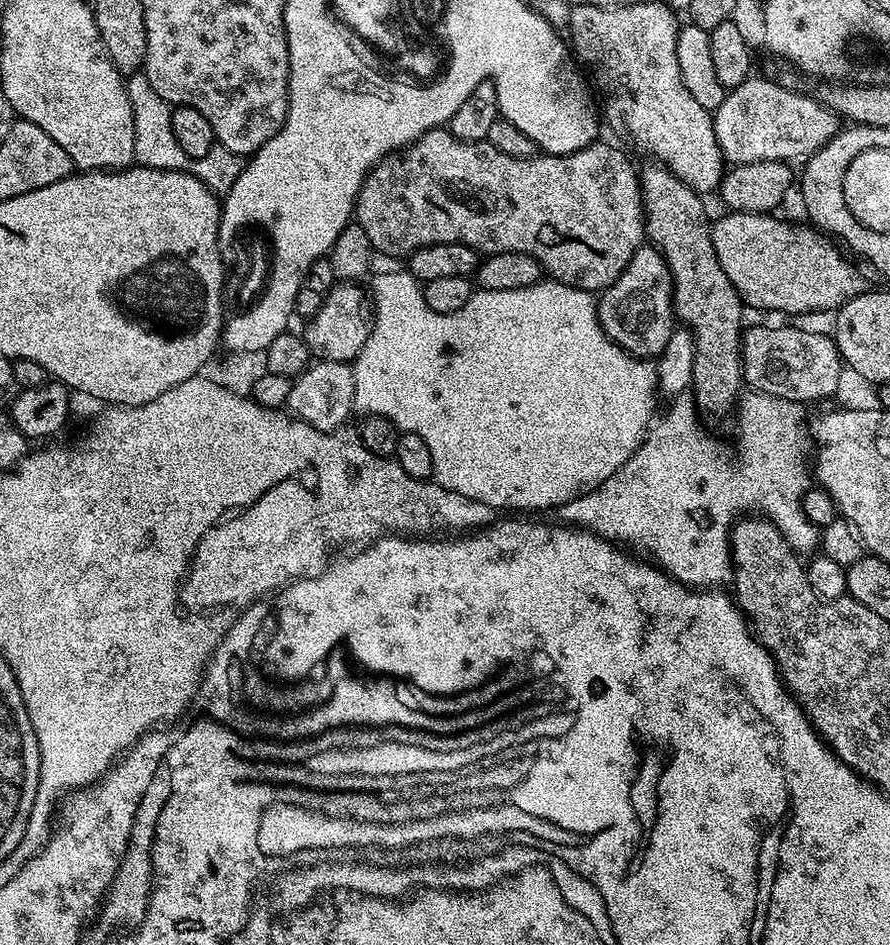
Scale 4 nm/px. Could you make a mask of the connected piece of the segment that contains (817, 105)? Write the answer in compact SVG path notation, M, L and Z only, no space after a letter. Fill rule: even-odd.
M756 74L725 95L712 125L725 161L735 166L767 160L803 161L836 136L842 120L815 95L803 96L800 90L783 88L775 79L763 80Z

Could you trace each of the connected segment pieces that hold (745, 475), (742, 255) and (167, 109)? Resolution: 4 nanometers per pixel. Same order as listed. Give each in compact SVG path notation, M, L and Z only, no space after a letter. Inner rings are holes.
M691 391L679 392L671 401L671 404L672 409L670 409L661 420L659 417L659 419L651 425L648 435L645 436L643 442L638 446L636 453L633 454L621 468L614 470L614 474L610 474L610 478L606 478L606 482L602 482L594 490L590 490L590 494L579 496L563 504L563 506L558 509L558 516L561 516L559 519L563 521L565 525L594 532L603 539L613 541L621 546L627 546L633 553L639 554L641 557L651 558L660 569L667 572L668 575L671 576L672 579L677 580L679 584L687 584L688 587L697 590L708 590L713 586L719 585L716 583L720 580L720 560L727 561L729 559L730 533L733 524L745 514L752 514L757 510L759 515L771 520L772 523L778 526L778 530L784 535L786 542L792 547L793 552L797 554L805 554L804 552L808 552L807 554L815 553L820 542L821 529L817 528L815 524L811 524L802 510L804 496L808 493L810 487L810 428L806 420L804 424L805 405L799 400L778 398L777 396L766 394L765 392L745 391L743 395L739 397L734 409L734 417L736 416L736 452L731 452L722 441L715 440L714 437L708 436L707 430L696 421L698 409L694 403L694 397Z
M729 211L724 215L728 216L720 216L717 220L715 217L714 223L712 224L714 254L718 256L718 266L722 266L722 270L726 274L726 278L730 278L730 282L734 286L734 290L738 290L741 301L743 301L749 309L765 308L768 312L829 312L829 314L832 314L839 310L847 300L852 300L855 296L859 296L861 292L865 291L866 284L864 284L863 274L847 260L849 257L845 255L842 251L841 245L837 243L831 235L825 234L823 231L817 230L812 226L803 228L800 224L788 225L786 221L779 220L779 215L776 214Z
M140 74L129 75L126 83L130 110L134 114L135 163L142 168L157 168L163 172L189 171L193 176L203 180L213 192L226 194L238 178L242 167L241 157L233 156L225 148L214 146L206 158L191 160L186 154L186 150L182 150L182 146L178 146L178 142L174 142L174 132L170 130L172 108L154 90L154 86L150 86L150 82Z

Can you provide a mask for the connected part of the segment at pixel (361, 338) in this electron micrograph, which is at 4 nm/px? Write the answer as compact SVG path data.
M338 282L330 289L319 310L313 316L307 317L305 324L308 325L302 329L302 335L309 353L316 360L347 364L355 361L362 346L366 346L366 338L370 338L376 314L371 295L365 289L363 292L360 286L356 282Z

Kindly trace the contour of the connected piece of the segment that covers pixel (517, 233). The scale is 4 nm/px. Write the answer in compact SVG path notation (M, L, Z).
M447 127L435 128L422 134L399 154L384 157L369 172L368 177L364 179L364 185L356 195L354 220L365 230L373 249L377 252L385 252L386 255L407 258L413 252L417 252L419 248L425 248L431 244L465 244L475 250L477 254L521 252L530 254L530 258L537 260L541 269L560 284L568 284L571 288L580 288L583 292L599 294L615 282L618 274L622 274L622 270L626 270L630 258L634 258L634 254L646 240L644 196L640 193L640 174L637 165L634 166L628 161L628 156L622 149L615 148L612 144L600 143L587 144L582 150L571 152L565 156L537 154L523 160L522 158L510 158L510 154L502 154L493 144L487 142L460 141Z

